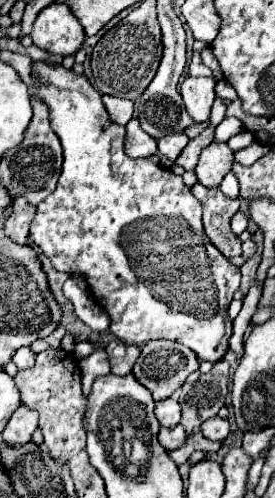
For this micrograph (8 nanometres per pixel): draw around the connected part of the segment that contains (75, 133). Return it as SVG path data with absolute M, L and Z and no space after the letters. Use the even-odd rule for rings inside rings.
M34 63L34 73L36 73L38 81L40 81L40 87L34 87L32 93L38 99L42 99L48 105L48 109L50 109L52 129L60 137L62 147L64 147L64 165L62 165L62 173L60 173L60 179L58 179L56 189L38 205L36 217L32 219L32 225L30 225L30 237L32 237L32 241L52 261L52 265L56 267L56 271L64 271L64 273L70 273L70 275L82 275L86 279L86 283L90 285L90 291L92 291L94 299L110 315L110 331L120 341L130 343L130 345L144 345L144 343L148 343L152 339L172 339L172 341L178 341L178 343L190 347L198 355L200 361L218 363L226 355L226 351L228 351L228 339L232 335L232 333L226 331L226 327L230 327L228 305L232 301L232 295L240 287L240 269L236 265L232 265L210 243L210 239L206 237L204 227L202 227L202 207L200 207L198 199L192 195L190 187L184 185L182 177L174 175L170 169L160 169L160 159L157 155L134 159L124 153L126 127L110 121L108 111L106 111L106 107L102 103L100 93L88 83L86 77L76 75L74 71L64 69L62 65L48 65L48 63Z

